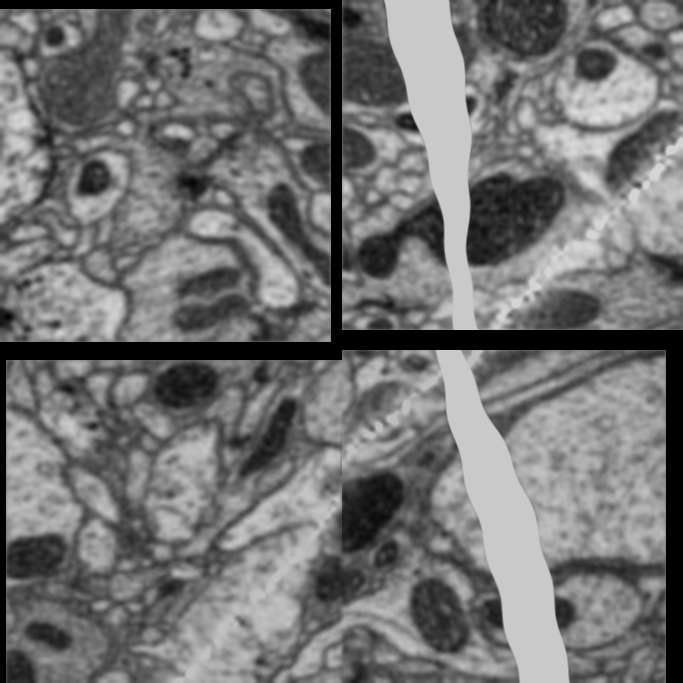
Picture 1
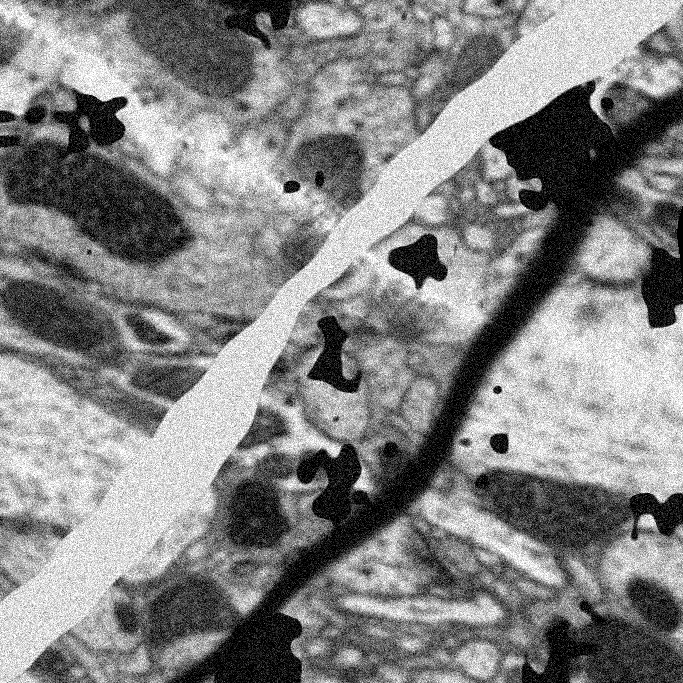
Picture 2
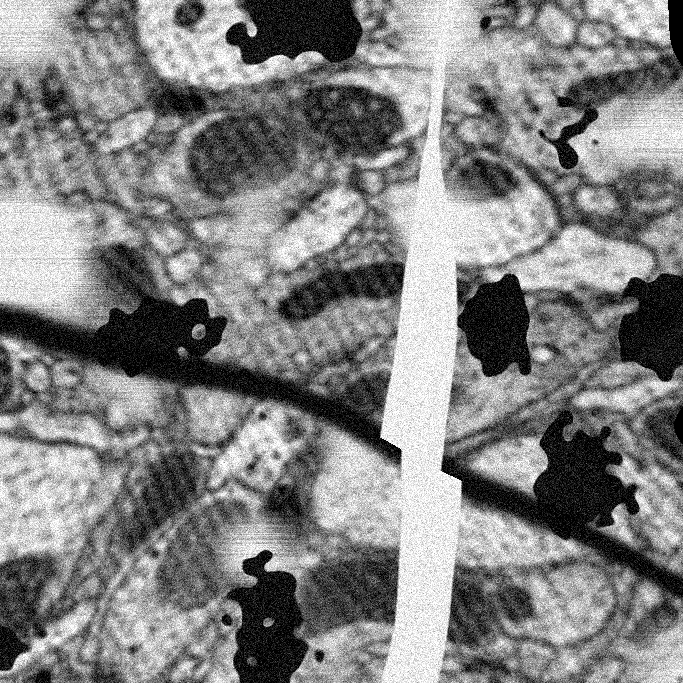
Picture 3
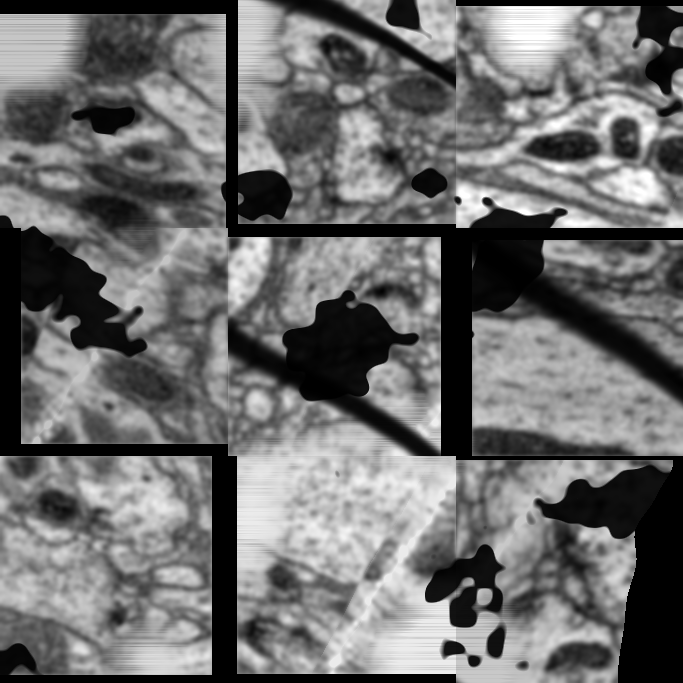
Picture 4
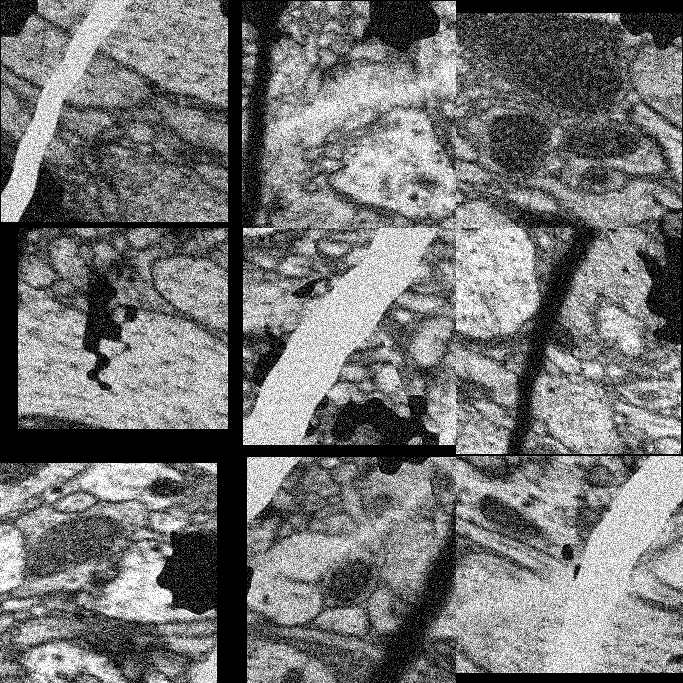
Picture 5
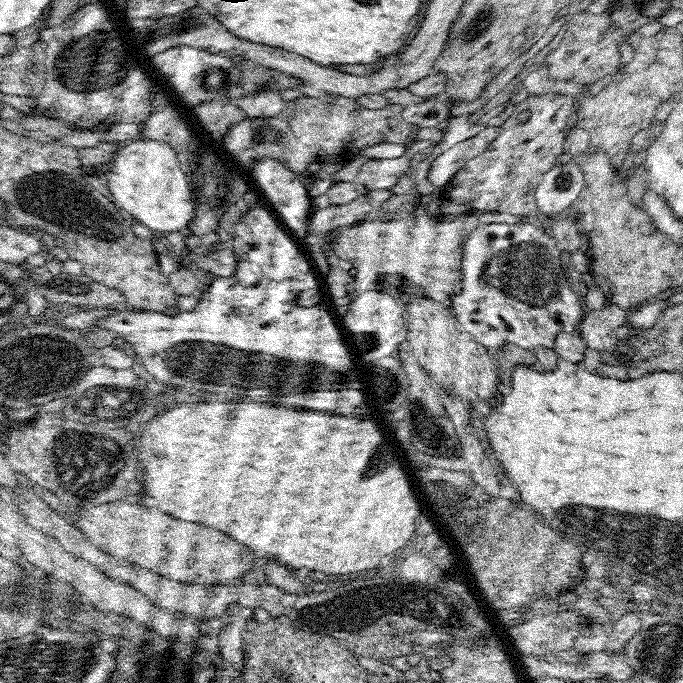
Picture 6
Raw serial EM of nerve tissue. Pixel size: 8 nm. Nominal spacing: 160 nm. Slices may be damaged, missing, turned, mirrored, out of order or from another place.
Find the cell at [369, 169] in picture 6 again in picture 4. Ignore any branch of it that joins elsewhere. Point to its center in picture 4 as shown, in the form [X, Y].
[256, 405]

